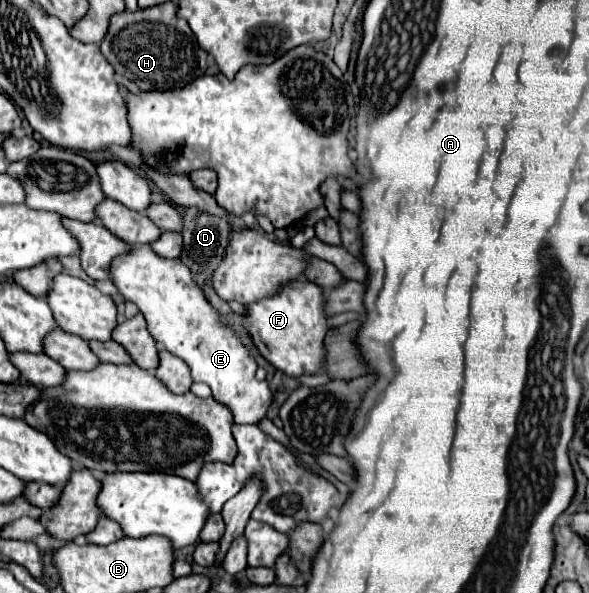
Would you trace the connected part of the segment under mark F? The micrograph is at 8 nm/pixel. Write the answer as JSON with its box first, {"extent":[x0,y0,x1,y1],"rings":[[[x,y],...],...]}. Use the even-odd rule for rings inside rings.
{"extent":[247,279,329,377],"rings":[[[301,279],[285,285],[279,295],[249,305],[247,325],[249,333],[261,355],[289,377],[317,375],[325,369],[323,339],[329,331],[327,325],[327,299],[319,285]]]}

